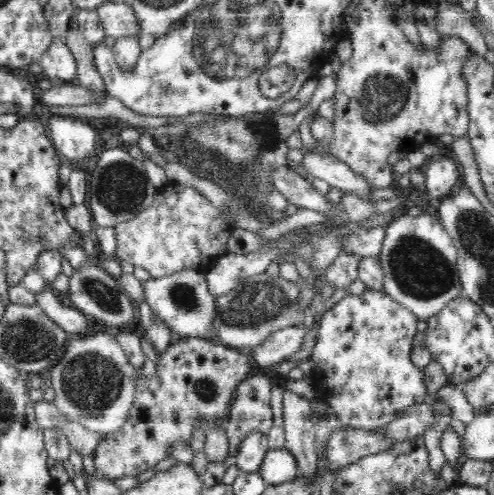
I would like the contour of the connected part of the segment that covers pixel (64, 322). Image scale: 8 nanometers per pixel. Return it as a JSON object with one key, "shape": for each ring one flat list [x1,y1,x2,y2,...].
{"shape":[[50,283,44,284,42,291,36,293,36,304,57,322,69,335,84,336,90,334,90,330,104,330,102,325,93,324,87,315,76,307,66,307,56,299,52,293]]}

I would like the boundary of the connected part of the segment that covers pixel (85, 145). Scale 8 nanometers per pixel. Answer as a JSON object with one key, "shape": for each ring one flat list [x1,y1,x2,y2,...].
{"shape":[[52,115,45,123,48,137,60,154,74,162,90,157,98,141,92,126,70,117]]}

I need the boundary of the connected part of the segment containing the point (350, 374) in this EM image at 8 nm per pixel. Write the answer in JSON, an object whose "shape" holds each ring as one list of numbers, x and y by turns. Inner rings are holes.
{"shape":[[366,288,361,295,353,295,348,292,342,300,325,311,321,319,320,332,310,357,311,360,314,361,312,375,316,376,316,384,314,384,316,393,315,400,325,400,335,411,337,418,342,422,344,427,364,429,367,431,374,431,376,428,380,428,380,426,390,424,392,420,396,420,396,416,400,418,400,414,404,412,404,408,410,408,414,406,414,404,424,404,424,399,428,394,426,384,424,383,424,369,420,369,416,364,412,363,410,359,410,353,412,352,412,348,414,348,414,336,418,334,418,330,416,329,416,323,418,321,419,318,416,317,412,311,402,306,398,301,392,299,392,297,383,291]]}

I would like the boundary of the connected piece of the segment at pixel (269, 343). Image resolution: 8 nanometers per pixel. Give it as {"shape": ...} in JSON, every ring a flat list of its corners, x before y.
{"shape":[[288,326,270,334,262,345,249,350,251,362,258,371,282,362,283,358,298,352,307,329,303,326]]}

